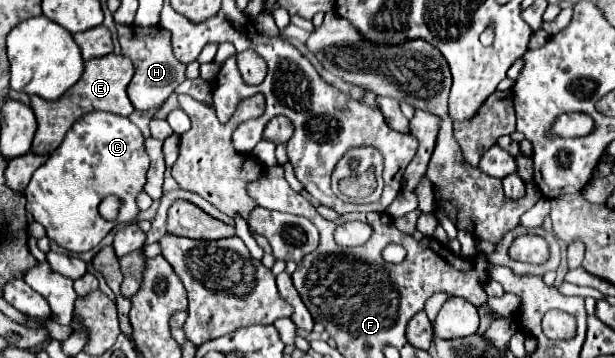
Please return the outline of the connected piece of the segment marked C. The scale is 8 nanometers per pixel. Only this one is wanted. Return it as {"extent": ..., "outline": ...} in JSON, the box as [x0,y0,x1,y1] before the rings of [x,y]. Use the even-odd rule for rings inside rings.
{"extent":[26,112,150,254],"outline":[[[92,112],[86,114],[84,118],[78,118],[64,136],[64,142],[58,146],[56,152],[48,156],[44,166],[32,174],[32,182],[26,186],[26,210],[30,208],[30,214],[34,216],[36,222],[40,222],[46,228],[46,236],[62,246],[64,250],[72,254],[80,254],[86,250],[92,250],[102,242],[102,238],[114,230],[120,224],[130,224],[138,216],[138,206],[136,206],[136,196],[146,184],[146,172],[150,168],[150,158],[144,148],[144,136],[136,124],[132,124],[128,118],[118,116],[118,114],[108,114],[108,112]],[[114,194],[122,200],[120,214],[114,222],[104,220],[98,214],[98,204],[104,196]]]}

